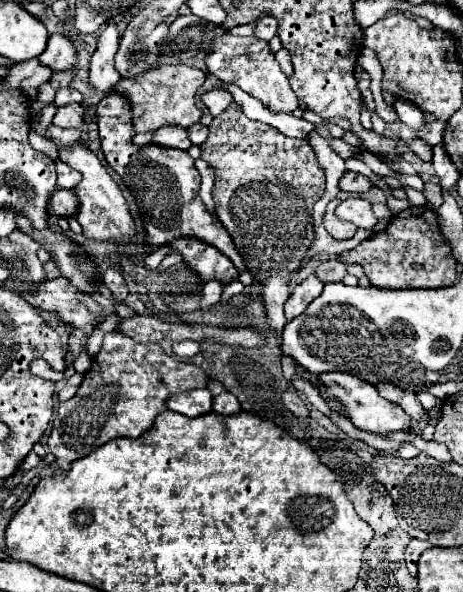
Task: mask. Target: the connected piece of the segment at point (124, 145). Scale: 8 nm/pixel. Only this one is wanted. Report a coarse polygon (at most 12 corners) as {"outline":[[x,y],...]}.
{"outline":[[115,89],[95,111],[103,155],[135,195],[147,243],[229,233],[197,195],[189,153],[135,145]]}

